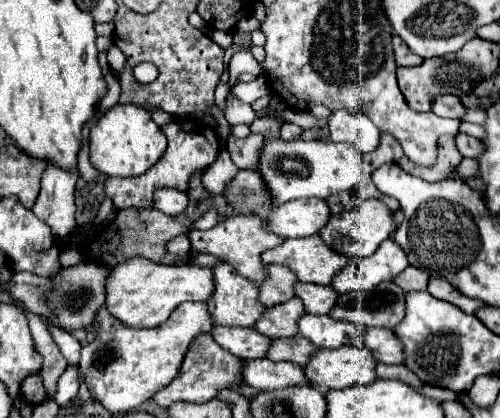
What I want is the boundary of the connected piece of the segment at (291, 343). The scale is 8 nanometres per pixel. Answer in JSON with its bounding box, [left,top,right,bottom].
[266,335,316,367]

